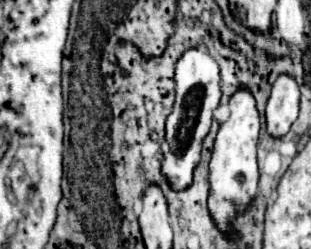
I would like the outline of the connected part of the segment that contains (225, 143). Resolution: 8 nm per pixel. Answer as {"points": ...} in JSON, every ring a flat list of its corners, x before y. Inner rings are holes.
{"points":[[238,87,230,97,230,117,220,123,210,161,210,211,220,231,226,231,238,211,242,211,258,193,256,145,260,133,260,113,248,87]]}

